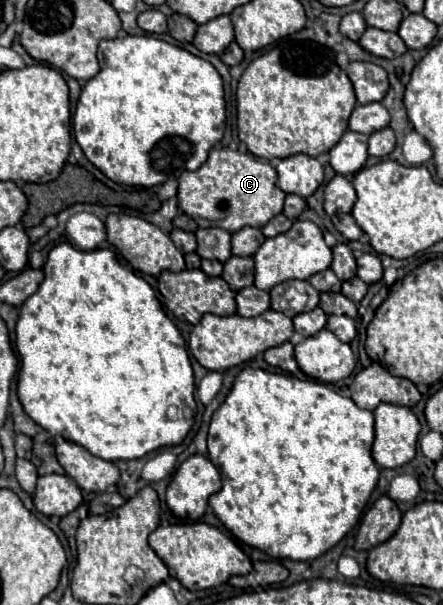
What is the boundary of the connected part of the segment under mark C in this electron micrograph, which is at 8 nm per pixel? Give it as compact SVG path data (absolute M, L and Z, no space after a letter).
M213 148L209 152L207 162L197 168L195 172L185 170L179 176L179 192L177 192L177 200L179 200L179 208L191 216L191 218L203 218L215 224L209 226L219 226L227 232L237 232L245 226L253 226L253 228L261 228L265 226L273 216L281 214L283 210L283 200L285 200L285 192L281 188L277 188L277 172L271 164L261 162L259 158L255 158L253 154L241 154L237 150L231 148Z

